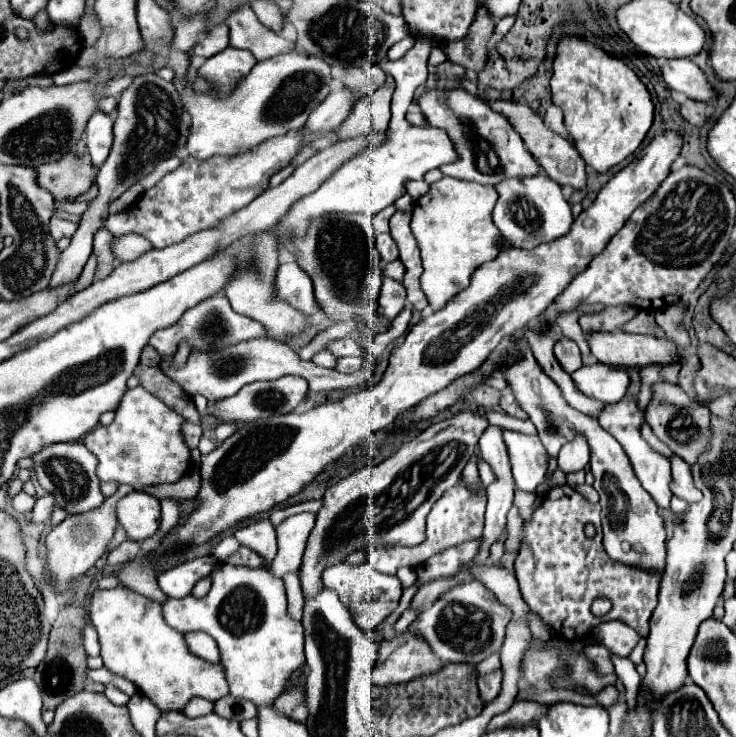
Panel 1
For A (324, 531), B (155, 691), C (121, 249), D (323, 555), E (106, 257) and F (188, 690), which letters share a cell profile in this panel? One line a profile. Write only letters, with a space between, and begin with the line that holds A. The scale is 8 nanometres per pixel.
A D
B F
C
E

